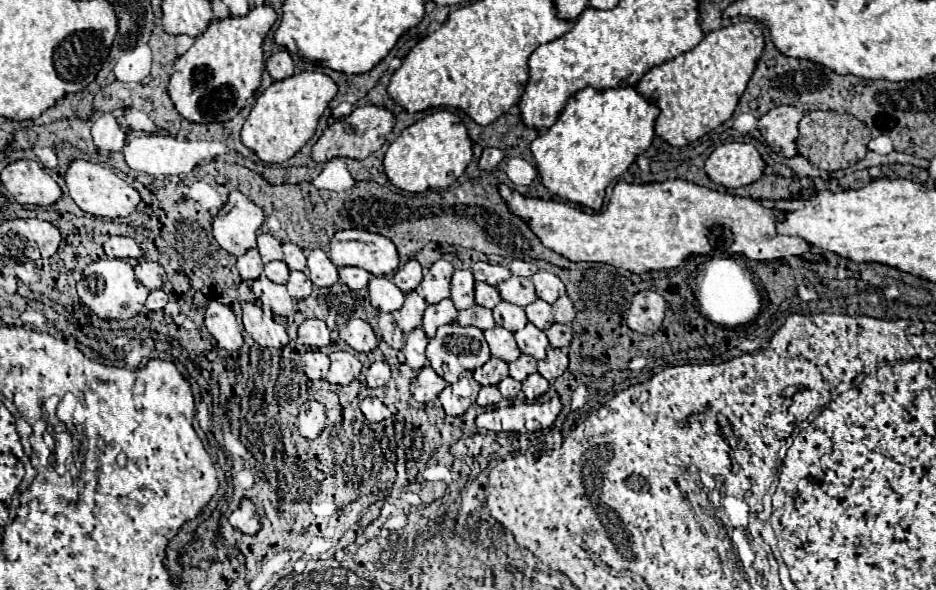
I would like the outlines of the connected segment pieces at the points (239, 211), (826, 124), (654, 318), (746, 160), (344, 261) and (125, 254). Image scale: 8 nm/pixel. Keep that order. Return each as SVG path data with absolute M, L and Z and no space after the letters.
M232 191L228 203L212 221L214 237L222 249L240 257L256 247L256 235L264 221L264 213L244 193Z
M810 111L800 121L800 135L796 139L796 147L798 153L804 155L814 167L836 171L836 169L846 169L852 163L864 159L868 151L868 141L870 141L870 131L860 119L852 115L840 115L836 111Z
M640 291L632 299L632 307L628 311L628 327L642 333L642 335L654 335L664 319L666 301L656 291Z
M724 143L706 159L708 177L728 189L750 185L764 173L764 159L750 143Z
M364 229L336 231L330 241L330 259L336 267L354 265L372 275L390 275L398 269L396 245L388 237Z
M110 237L104 243L104 251L108 257L116 257L116 259L140 259L142 257L142 249L130 237Z

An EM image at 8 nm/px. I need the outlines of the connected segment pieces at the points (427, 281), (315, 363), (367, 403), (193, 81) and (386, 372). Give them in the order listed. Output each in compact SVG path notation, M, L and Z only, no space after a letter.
M438 259L424 275L420 287L424 291L424 299L428 303L440 303L442 299L450 297L450 277L454 273L452 263L446 259Z
M308 349L302 355L302 367L308 379L324 379L330 367L330 357L320 349Z
M364 397L360 401L360 411L364 413L368 421L384 421L390 417L388 407L382 401L378 401L376 397Z
M258 5L250 9L244 17L226 17L220 21L212 21L208 29L196 37L194 45L178 57L174 63L174 75L170 77L168 83L168 93L178 109L178 113L194 123L212 123L212 121L228 121L232 119L244 105L246 101L256 93L262 81L262 71L264 71L264 49L262 41L268 35L270 27L278 19L276 11L270 5Z
M376 361L366 371L366 385L368 387L382 387L390 379L390 365L386 361Z

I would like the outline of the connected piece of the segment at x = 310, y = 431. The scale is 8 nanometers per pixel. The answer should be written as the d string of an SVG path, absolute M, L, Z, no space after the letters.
M308 401L300 407L298 423L300 423L300 433L308 439L316 439L324 429L326 429L326 409L318 401Z

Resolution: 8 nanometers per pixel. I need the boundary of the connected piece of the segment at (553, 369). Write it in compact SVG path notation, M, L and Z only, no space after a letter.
M548 347L546 359L538 361L538 373L540 373L544 379L556 379L556 377L560 377L566 369L568 369L568 355L566 355L564 349Z

